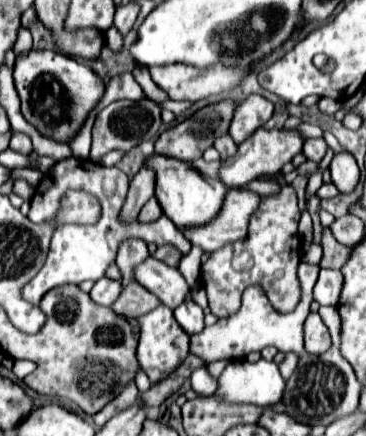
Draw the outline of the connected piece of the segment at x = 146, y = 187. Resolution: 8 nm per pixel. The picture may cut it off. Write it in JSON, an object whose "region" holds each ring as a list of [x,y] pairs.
{"region":[[[143,166],[131,180],[127,202],[123,206],[123,218],[133,220],[143,208],[143,204],[153,196],[153,192],[155,192],[155,170]]]}

